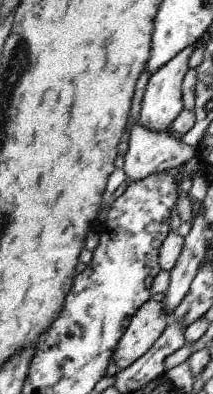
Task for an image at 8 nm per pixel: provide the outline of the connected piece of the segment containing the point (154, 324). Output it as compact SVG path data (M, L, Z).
M150 298L132 315L114 351L119 369L129 367L161 337L167 327L164 301Z

